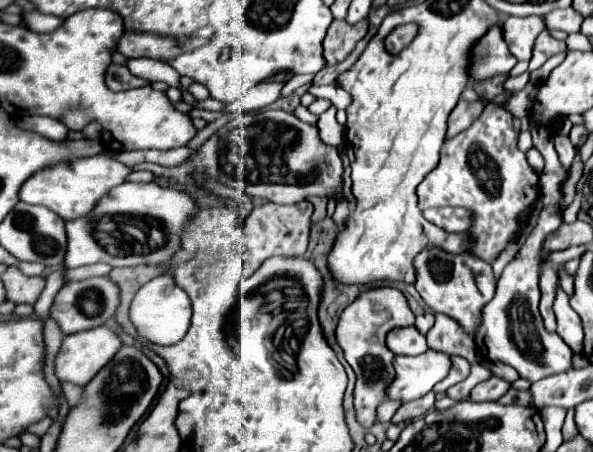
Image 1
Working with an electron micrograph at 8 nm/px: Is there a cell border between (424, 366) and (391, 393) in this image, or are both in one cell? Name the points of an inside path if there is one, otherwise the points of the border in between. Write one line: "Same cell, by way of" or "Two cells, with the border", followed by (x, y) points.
Same cell, by way of (407, 380)

